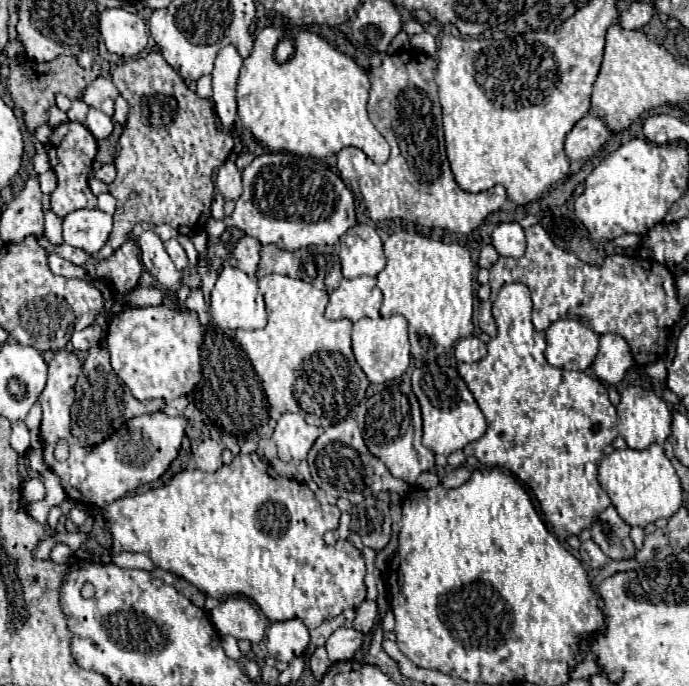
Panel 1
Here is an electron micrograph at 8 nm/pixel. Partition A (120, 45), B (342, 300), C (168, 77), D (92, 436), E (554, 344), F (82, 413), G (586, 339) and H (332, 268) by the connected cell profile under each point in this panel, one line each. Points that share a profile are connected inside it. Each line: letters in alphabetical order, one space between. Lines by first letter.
A
B
C
D F
E G
H

